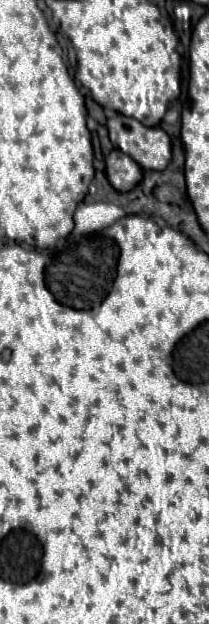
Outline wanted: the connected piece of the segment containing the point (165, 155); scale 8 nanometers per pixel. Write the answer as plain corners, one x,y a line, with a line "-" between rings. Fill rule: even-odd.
117,114
107,120
111,142
133,156
143,170
165,170
171,162
171,138
161,128
147,128
139,120

